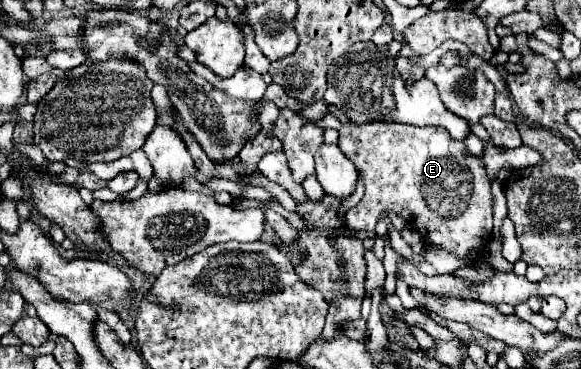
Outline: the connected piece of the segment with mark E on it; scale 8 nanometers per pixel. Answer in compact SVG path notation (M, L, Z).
M373 121L363 125L343 125L341 141L337 143L341 151L355 163L355 167L363 173L365 197L359 205L351 207L345 213L345 223L349 229L357 231L373 231L381 213L391 209L399 217L403 217L409 225L413 225L425 243L435 245L453 253L457 259L467 259L479 253L493 233L493 195L491 183L485 171L485 165L479 157L473 157L461 141L453 141L447 129L433 127L415 127L403 123L387 123Z

